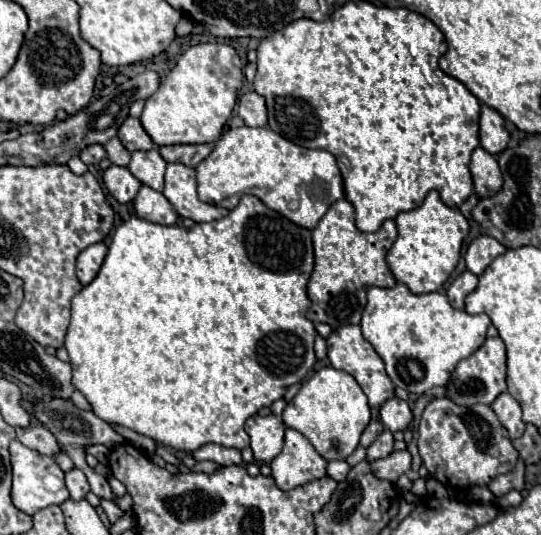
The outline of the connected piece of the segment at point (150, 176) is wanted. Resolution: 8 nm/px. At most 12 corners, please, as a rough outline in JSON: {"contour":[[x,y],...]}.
{"contour":[[158,148],[132,152],[128,170],[154,190],[164,188]]}

